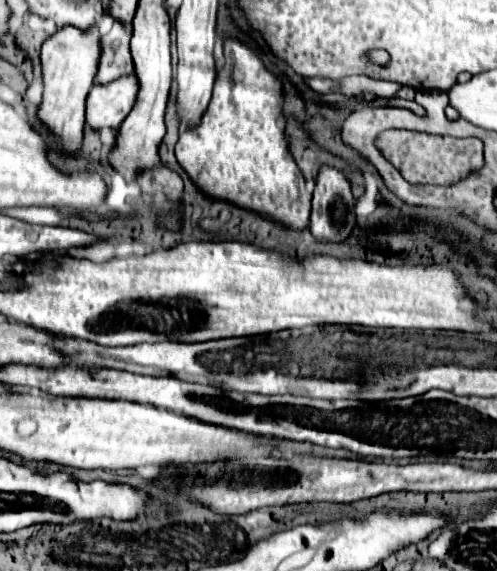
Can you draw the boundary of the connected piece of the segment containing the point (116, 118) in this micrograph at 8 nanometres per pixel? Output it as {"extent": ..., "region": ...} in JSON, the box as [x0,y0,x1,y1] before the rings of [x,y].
{"extent":[86,74,138,130],"region":[[[134,74],[122,76],[106,86],[94,86],[86,98],[86,124],[92,130],[116,130],[136,102],[138,82]]]}

